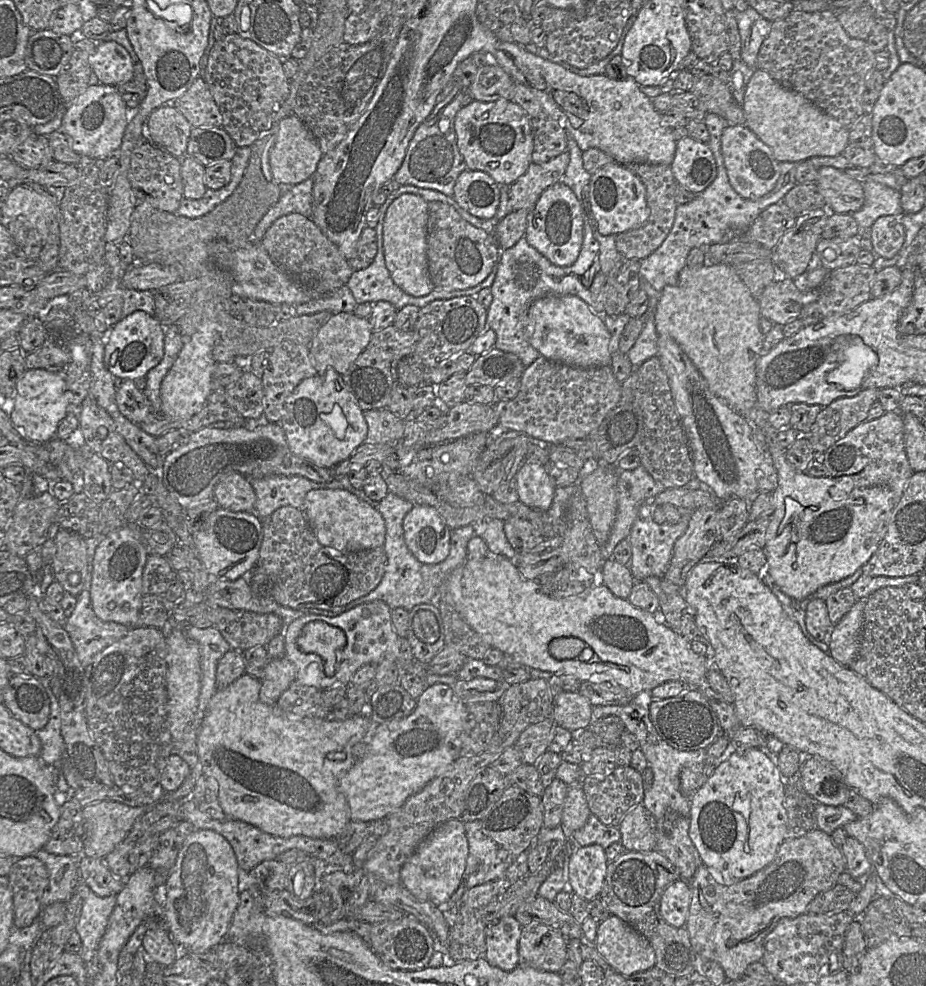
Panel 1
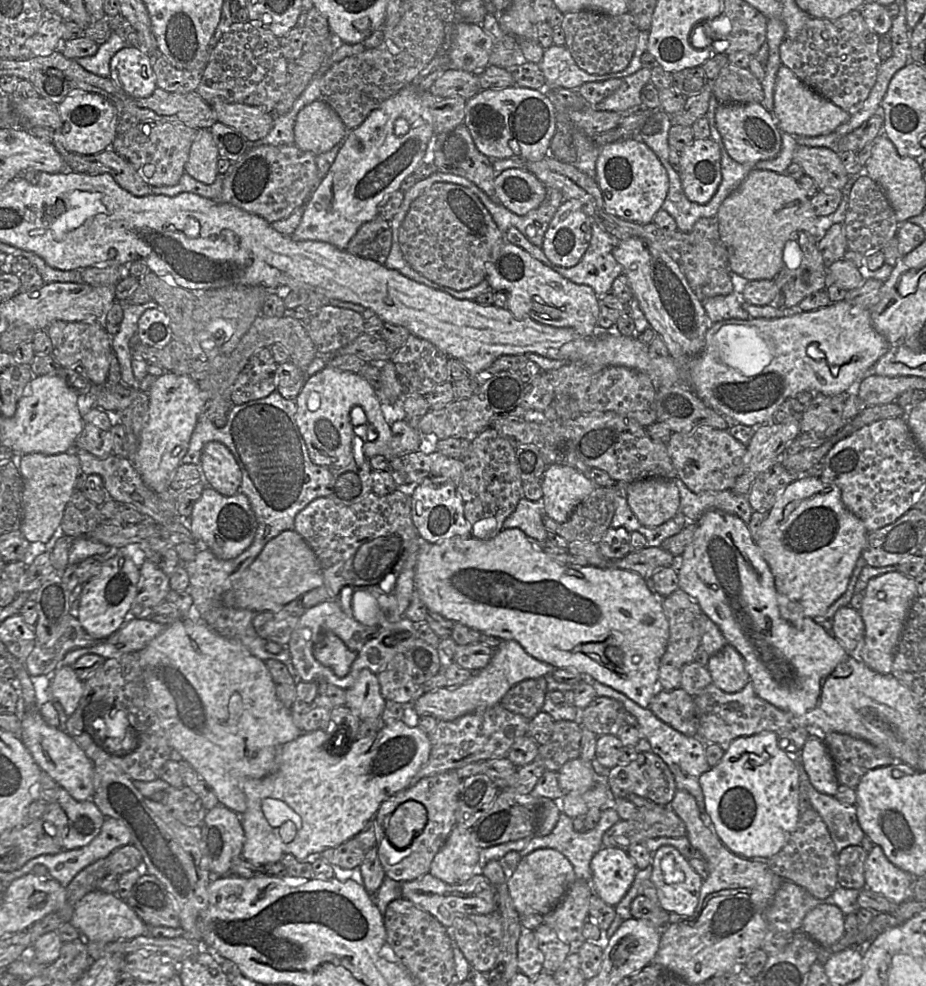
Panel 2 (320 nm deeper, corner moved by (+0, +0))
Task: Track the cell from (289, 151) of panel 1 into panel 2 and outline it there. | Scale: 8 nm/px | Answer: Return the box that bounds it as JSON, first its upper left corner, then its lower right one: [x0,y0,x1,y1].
[293,99,347,156]

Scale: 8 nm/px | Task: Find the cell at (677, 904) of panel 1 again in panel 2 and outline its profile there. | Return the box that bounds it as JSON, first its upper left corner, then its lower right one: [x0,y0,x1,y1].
[650,846,703,917]

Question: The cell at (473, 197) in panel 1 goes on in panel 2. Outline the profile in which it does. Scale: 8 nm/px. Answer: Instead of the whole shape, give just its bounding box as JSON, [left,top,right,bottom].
[494,168,546,215]

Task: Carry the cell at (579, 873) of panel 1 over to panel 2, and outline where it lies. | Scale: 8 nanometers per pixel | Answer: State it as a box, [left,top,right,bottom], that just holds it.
[590,847,638,907]

